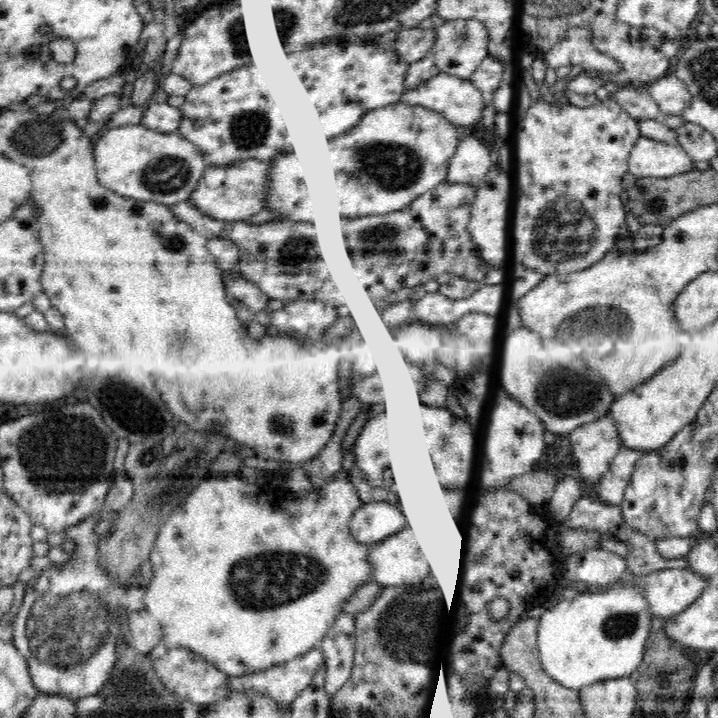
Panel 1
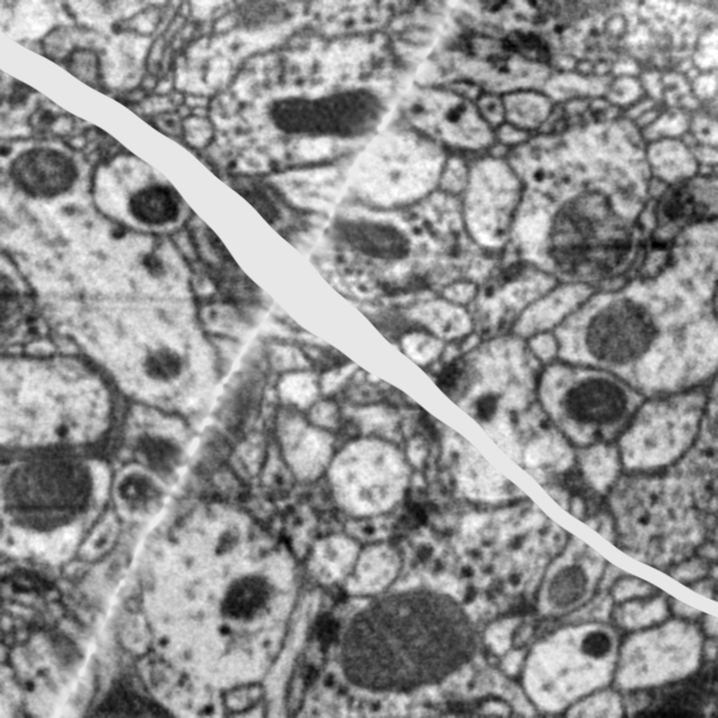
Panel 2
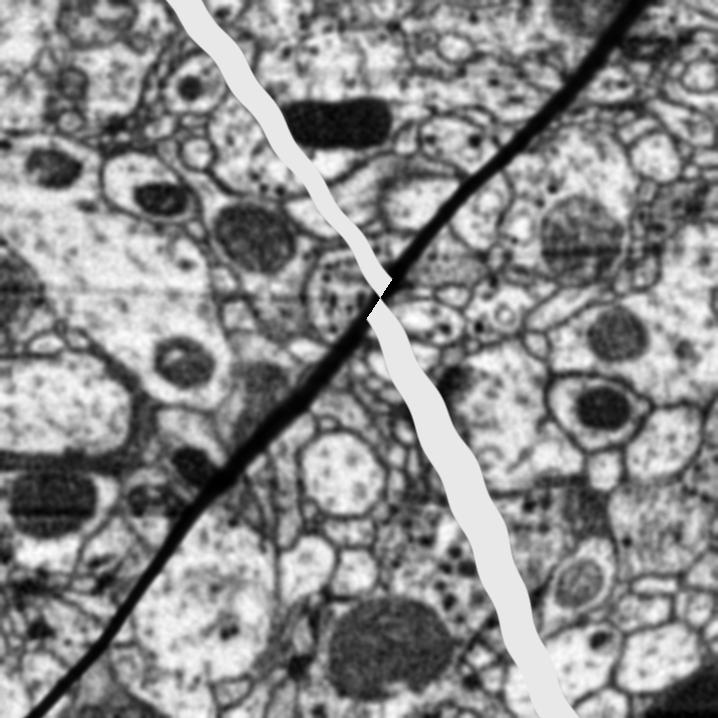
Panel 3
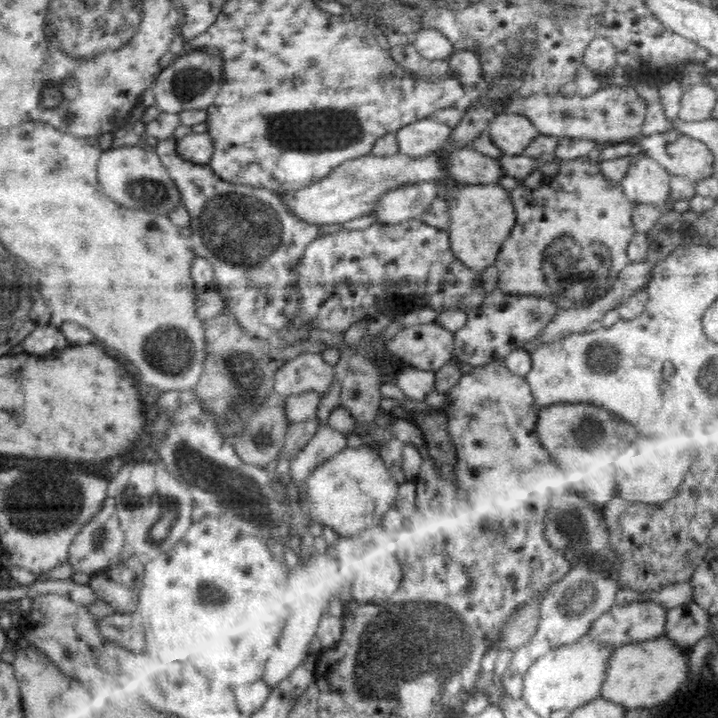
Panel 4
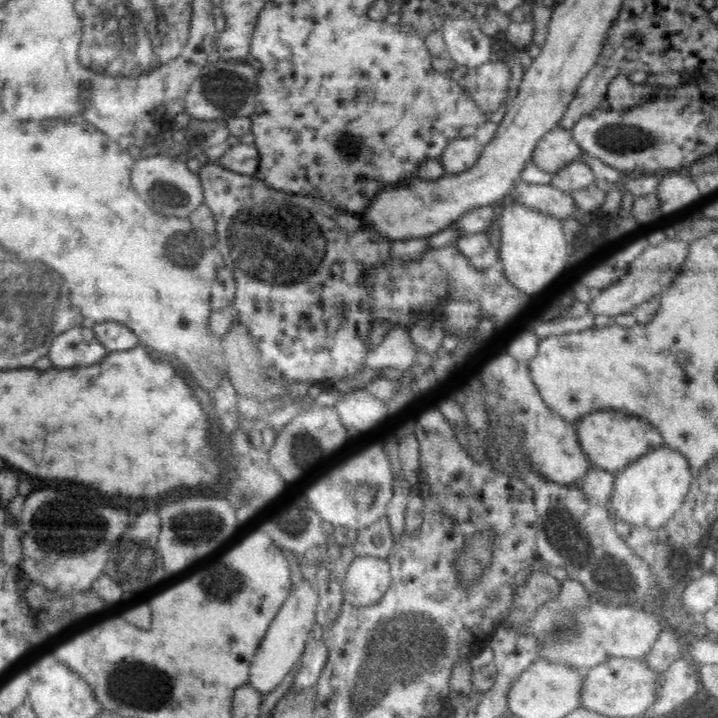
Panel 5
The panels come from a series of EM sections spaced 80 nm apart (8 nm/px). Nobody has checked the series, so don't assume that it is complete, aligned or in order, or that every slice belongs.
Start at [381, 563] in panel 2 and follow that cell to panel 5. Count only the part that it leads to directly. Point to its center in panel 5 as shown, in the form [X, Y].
[367, 581]

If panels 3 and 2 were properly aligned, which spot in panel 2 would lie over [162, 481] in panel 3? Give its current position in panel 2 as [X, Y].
[147, 481]

